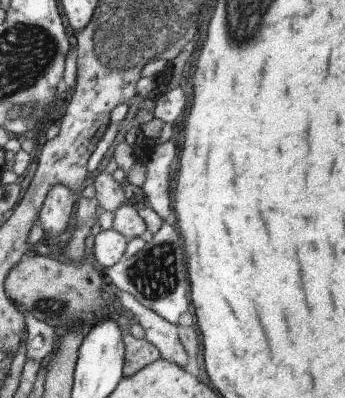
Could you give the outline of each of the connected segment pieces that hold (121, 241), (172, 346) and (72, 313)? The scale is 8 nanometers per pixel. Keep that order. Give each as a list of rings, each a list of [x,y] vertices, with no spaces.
[[[114,229],[100,231],[91,242],[90,260],[102,267],[111,267],[124,257],[127,244],[128,240]]]
[[[121,290],[116,293],[123,312],[129,313],[143,329],[145,340],[149,342],[163,360],[179,367],[187,364],[188,357],[183,350],[176,334],[176,325],[171,325],[156,313],[150,312],[135,301],[134,296]]]
[[[30,251],[25,254],[14,268],[9,270],[4,281],[4,293],[10,302],[15,304],[19,310],[27,310],[35,319],[44,322],[55,334],[63,335],[66,331],[77,331],[78,329],[87,332],[104,317],[108,316],[103,298],[101,298],[102,288],[99,274],[93,270],[90,263],[75,265],[68,263],[54,256],[40,256]]]

